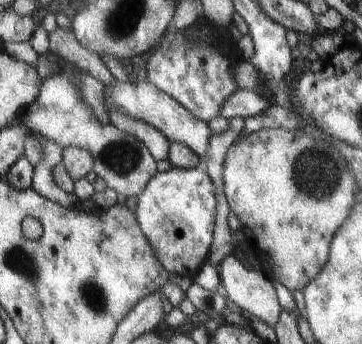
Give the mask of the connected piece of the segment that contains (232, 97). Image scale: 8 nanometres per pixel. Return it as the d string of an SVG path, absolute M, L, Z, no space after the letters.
M237 88L228 94L227 100L223 102L219 117L229 120L239 117L244 120L247 117L255 117L266 109L271 102L266 101L263 95L255 94L251 89Z

